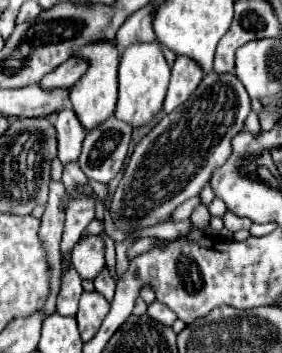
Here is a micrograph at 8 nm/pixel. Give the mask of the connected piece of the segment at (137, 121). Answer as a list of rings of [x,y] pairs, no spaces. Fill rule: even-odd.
[[[137,42],[123,50],[121,64],[119,64],[119,100],[115,108],[115,116],[125,120],[133,128],[147,124],[161,108],[169,86],[169,72],[171,68],[165,62],[161,44],[155,42]]]

